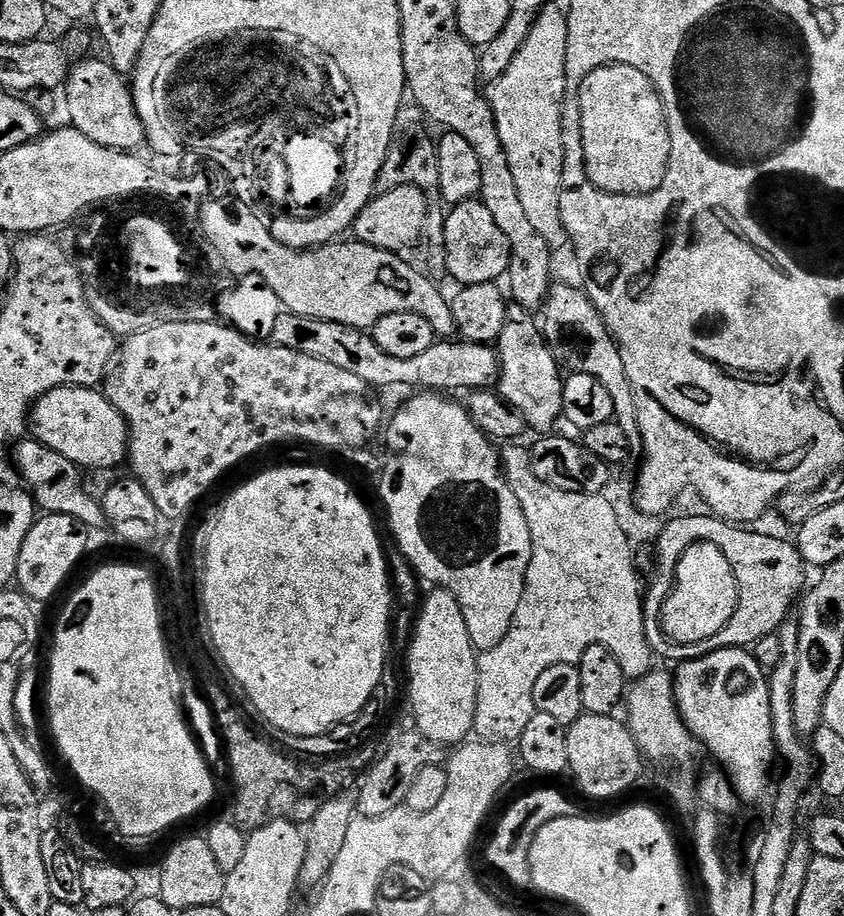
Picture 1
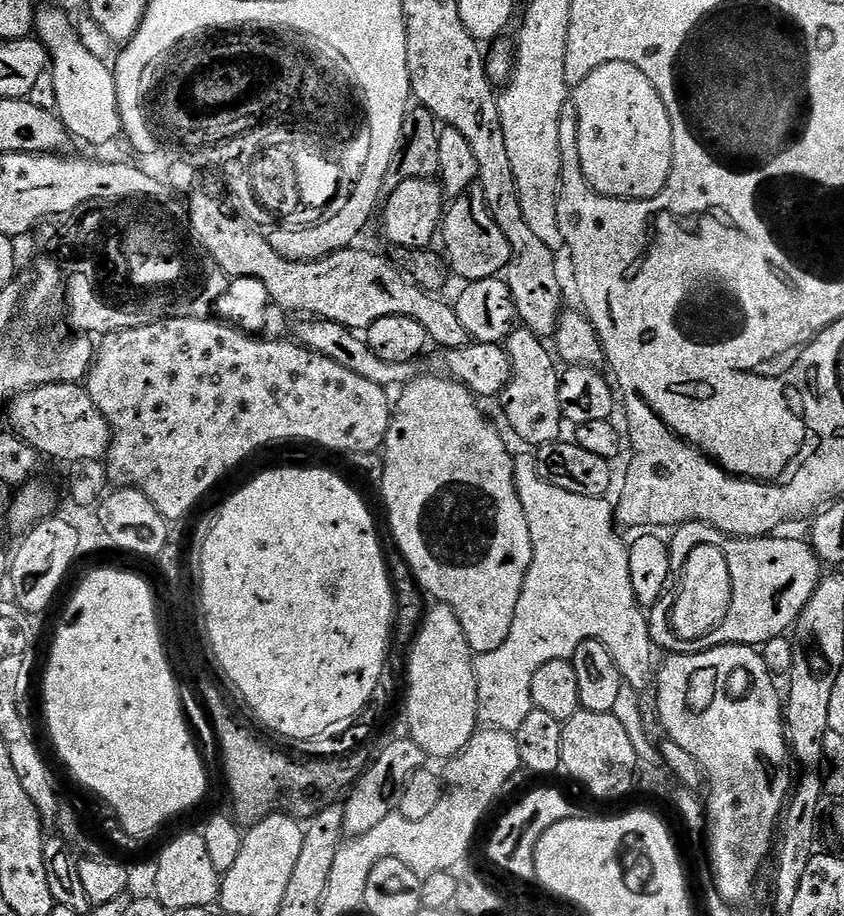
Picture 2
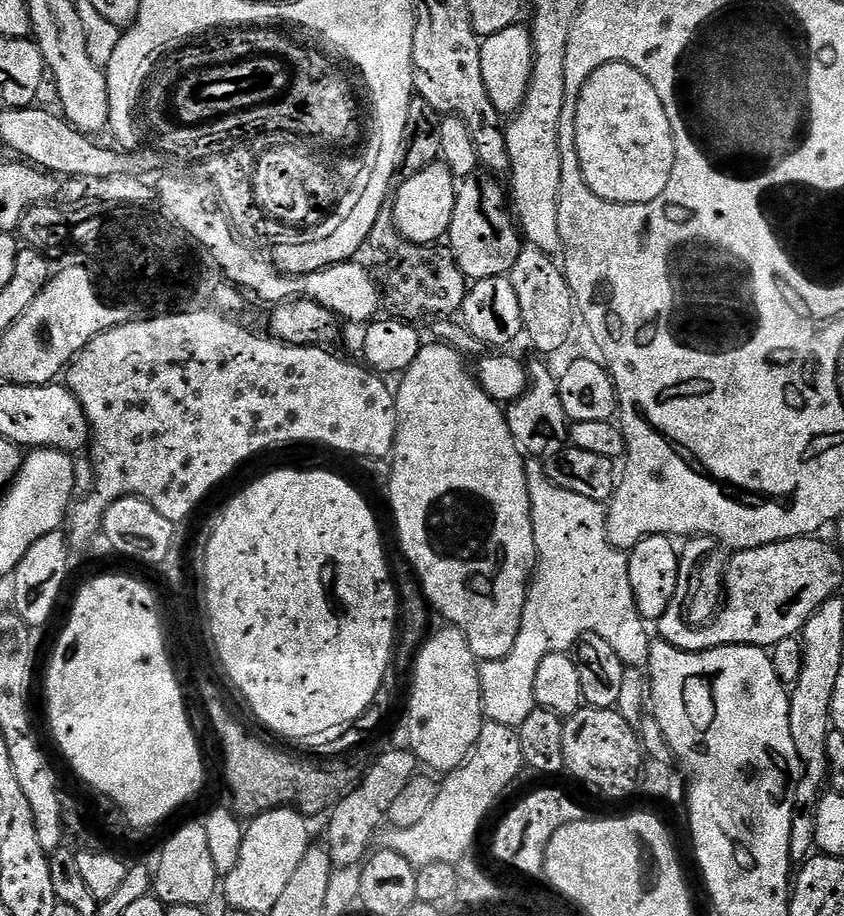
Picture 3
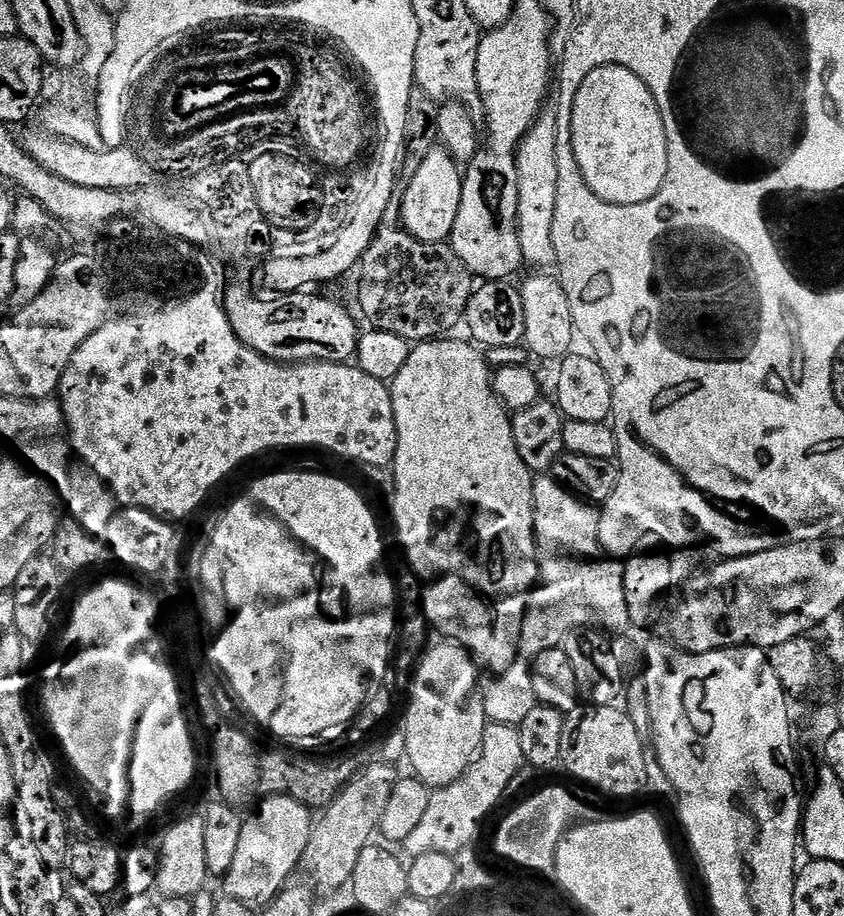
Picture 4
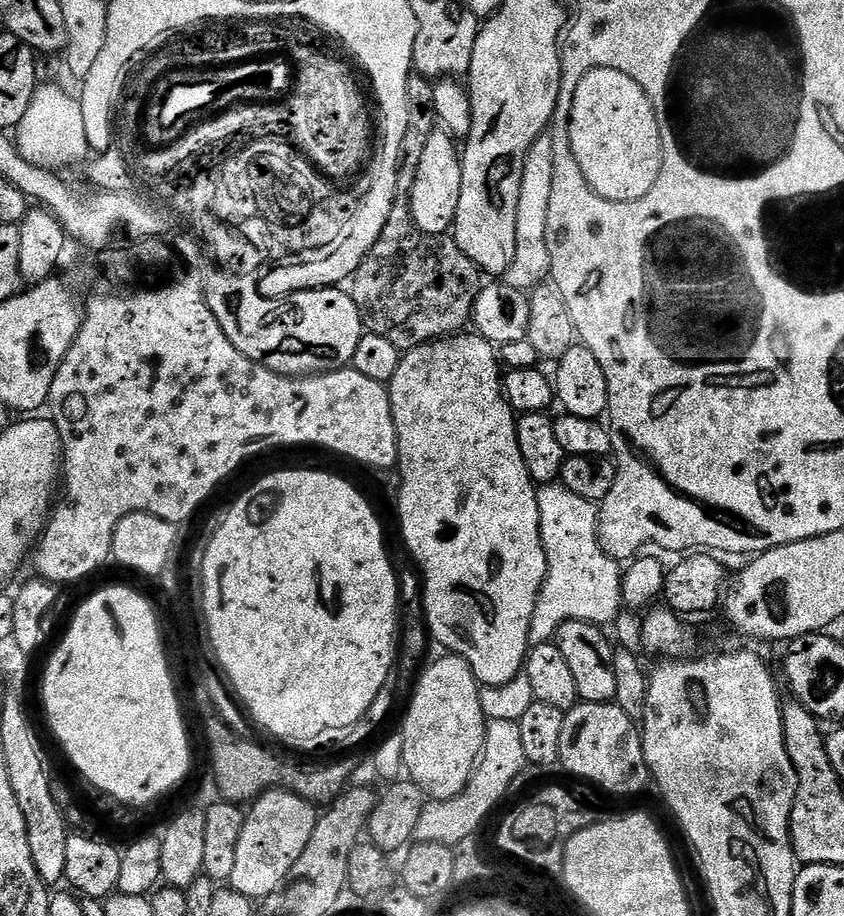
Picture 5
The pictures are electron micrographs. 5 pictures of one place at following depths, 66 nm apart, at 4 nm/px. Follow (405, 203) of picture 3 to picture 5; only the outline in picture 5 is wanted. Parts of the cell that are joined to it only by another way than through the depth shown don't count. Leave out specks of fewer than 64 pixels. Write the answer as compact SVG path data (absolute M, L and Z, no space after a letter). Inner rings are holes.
M437 130L430 134L422 149L409 206L412 220L419 232L442 236L453 231L458 214L458 198L462 198L462 152L449 132Z

